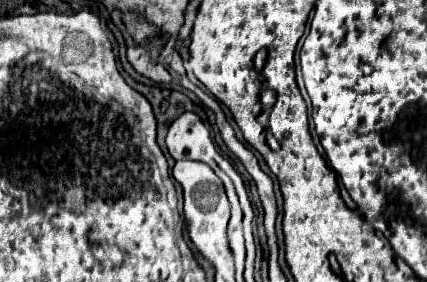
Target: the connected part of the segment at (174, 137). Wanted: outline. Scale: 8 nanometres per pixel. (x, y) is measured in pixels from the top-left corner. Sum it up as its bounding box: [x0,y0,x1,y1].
[167,111,217,165]

